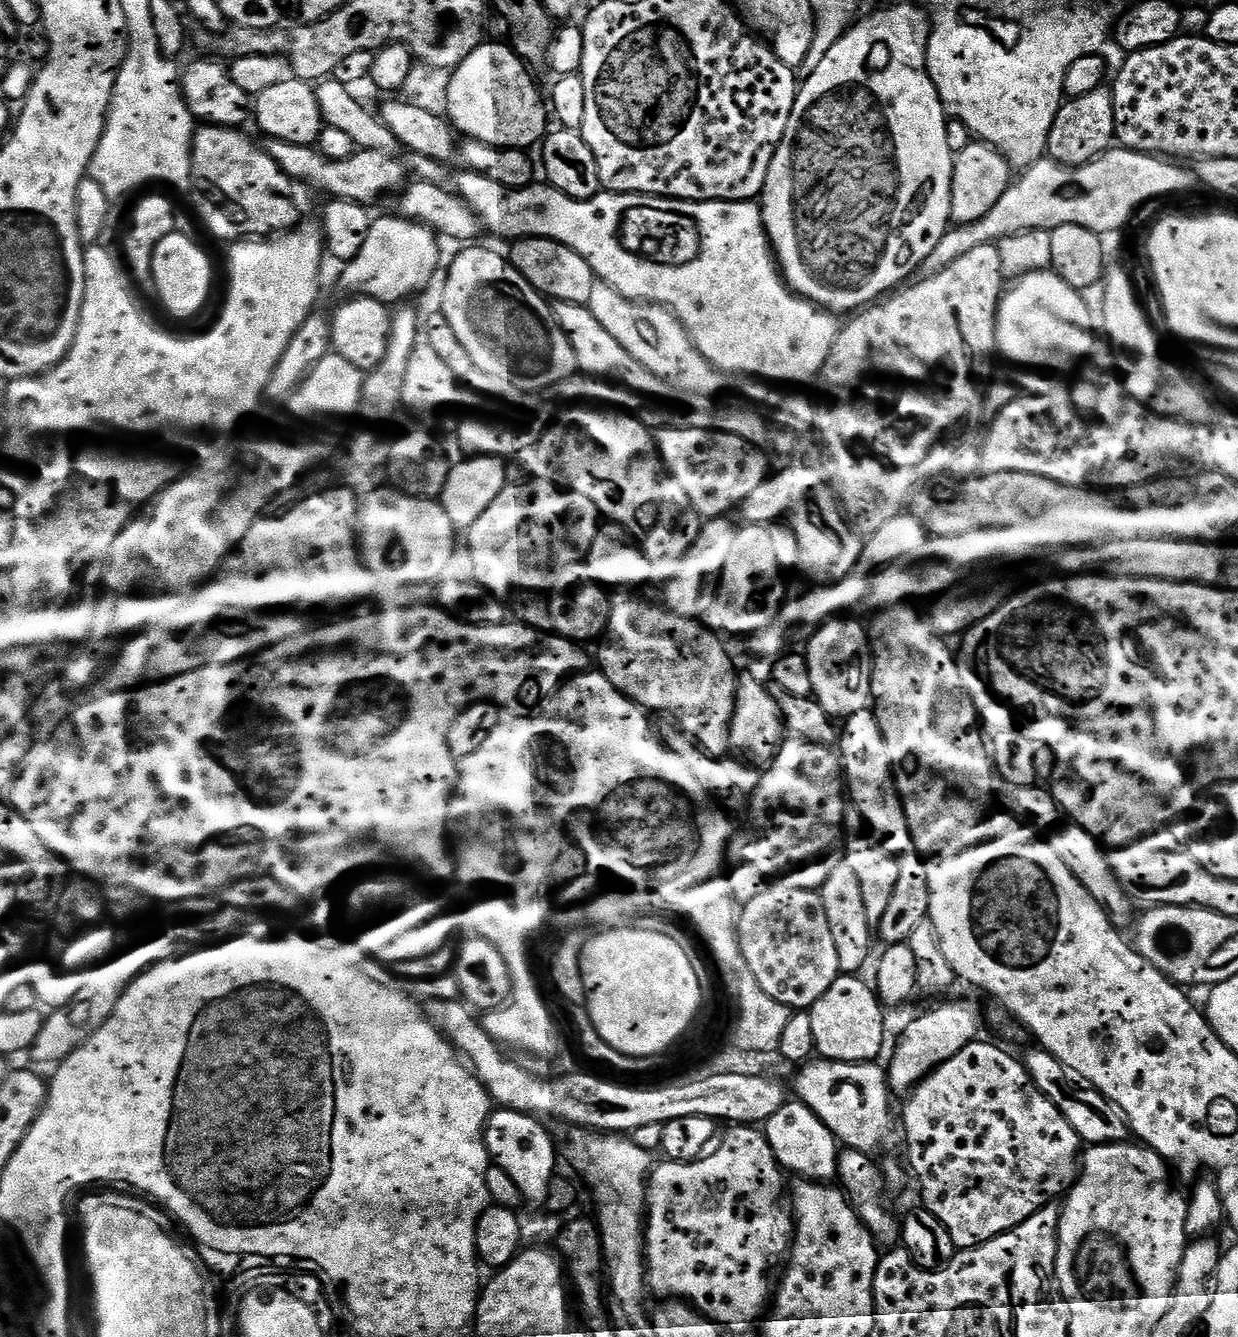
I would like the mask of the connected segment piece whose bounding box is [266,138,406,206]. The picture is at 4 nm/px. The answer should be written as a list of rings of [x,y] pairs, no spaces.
[[[273,138],[269,139],[267,143],[268,143],[266,144],[267,152],[269,152],[269,154],[271,154],[271,156],[273,156],[274,159],[276,159],[280,169],[282,169],[289,178],[291,178],[293,181],[296,181],[296,182],[299,182],[299,180],[305,180],[306,183],[313,184],[314,187],[321,188],[321,190],[324,192],[329,192],[327,195],[337,200],[353,200],[354,202],[358,202],[359,204],[368,206],[368,205],[371,205],[370,203],[371,200],[376,199],[378,196],[382,195],[383,192],[392,192],[395,190],[396,187],[398,187],[397,189],[399,189],[401,185],[405,183],[405,180],[404,180],[404,168],[406,172],[405,161],[403,164],[403,162],[400,161],[399,158],[395,156],[397,154],[395,151],[392,151],[386,148],[361,148],[359,150],[353,151],[351,156],[346,156],[343,158],[333,158],[325,154],[323,151],[317,150],[315,147],[309,146],[307,144],[288,144],[287,142],[285,142],[285,140],[275,140]]]

